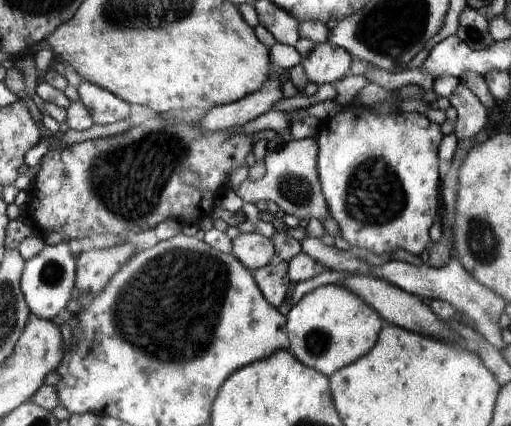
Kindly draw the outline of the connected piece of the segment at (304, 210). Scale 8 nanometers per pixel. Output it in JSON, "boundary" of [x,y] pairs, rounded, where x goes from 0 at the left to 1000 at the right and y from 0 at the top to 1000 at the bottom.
{"boundary":[[[618,322],[587,329],[568,329],[562,336],[538,331],[521,359],[513,385],[521,392],[517,415],[505,425],[481,420],[458,453],[477,477],[501,477],[503,472],[530,472],[538,477],[548,495],[560,505],[573,505],[583,516],[595,519],[618,512],[624,519],[640,514],[646,495],[642,477],[630,458],[626,415],[618,401],[622,378],[622,336]]]}

